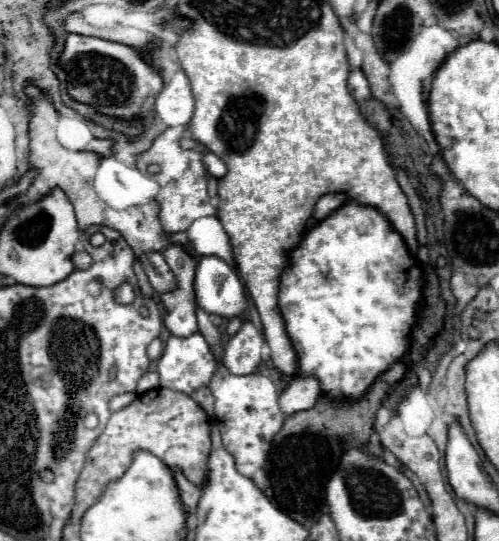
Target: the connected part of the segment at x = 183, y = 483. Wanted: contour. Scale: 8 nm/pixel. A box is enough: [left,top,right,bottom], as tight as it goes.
[174,468,200,514]

